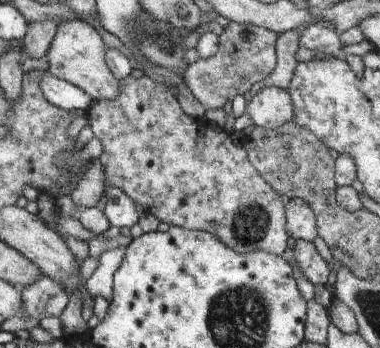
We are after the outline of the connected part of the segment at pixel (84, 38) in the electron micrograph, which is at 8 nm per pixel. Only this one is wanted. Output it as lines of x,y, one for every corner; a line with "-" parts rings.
75,19
57,24
57,33
47,52
48,71
57,77
73,83
82,91
86,91
94,102
104,99
116,99
118,89
121,89
120,80
114,77
112,70
105,60
106,45
102,36
94,26
84,20

